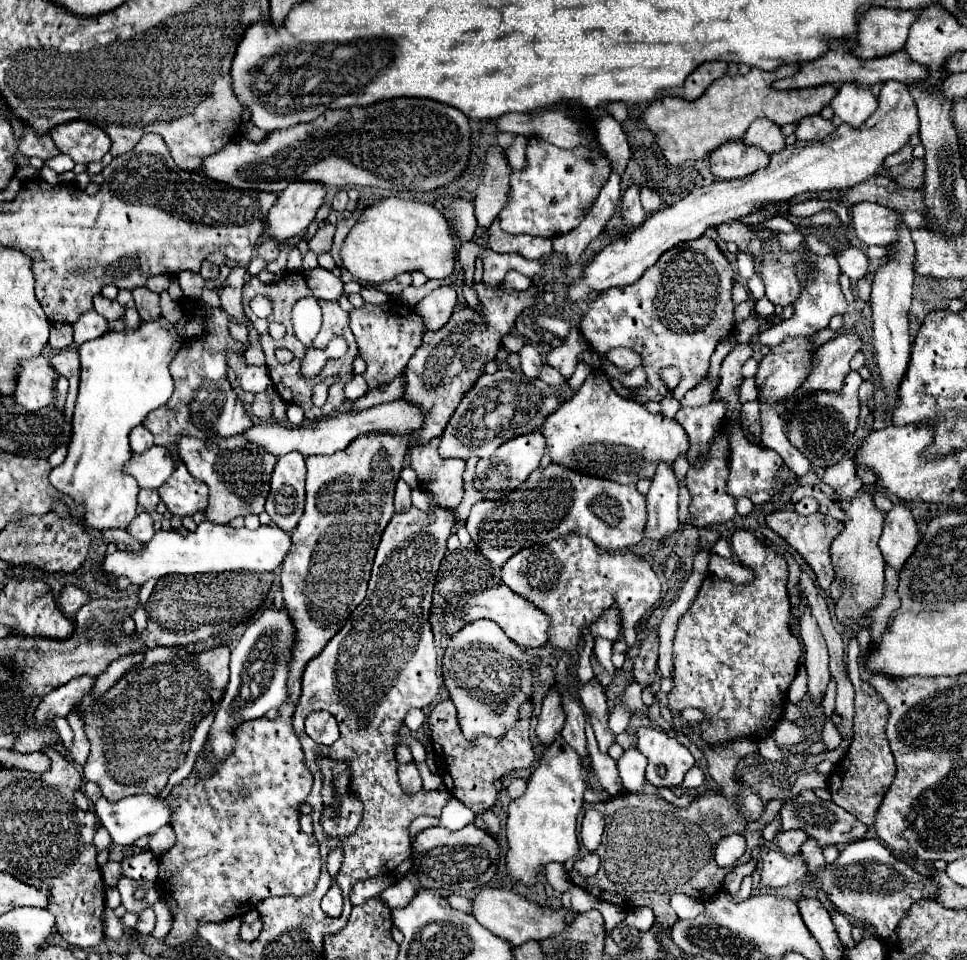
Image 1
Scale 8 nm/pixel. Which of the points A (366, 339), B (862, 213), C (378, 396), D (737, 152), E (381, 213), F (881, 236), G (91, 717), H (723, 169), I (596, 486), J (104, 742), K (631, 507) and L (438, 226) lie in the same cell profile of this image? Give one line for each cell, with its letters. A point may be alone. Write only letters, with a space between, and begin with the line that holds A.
A
B F
C
D H
E L
G J
I K

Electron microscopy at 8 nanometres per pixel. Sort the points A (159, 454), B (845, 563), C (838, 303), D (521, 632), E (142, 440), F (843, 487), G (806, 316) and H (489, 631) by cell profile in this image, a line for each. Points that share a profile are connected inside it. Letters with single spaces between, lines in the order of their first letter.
A
B
C G
D
E
F
H

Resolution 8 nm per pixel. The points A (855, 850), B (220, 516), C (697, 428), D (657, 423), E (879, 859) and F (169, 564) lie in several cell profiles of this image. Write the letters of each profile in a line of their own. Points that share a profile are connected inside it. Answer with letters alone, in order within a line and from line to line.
A E
B
C
D
F

